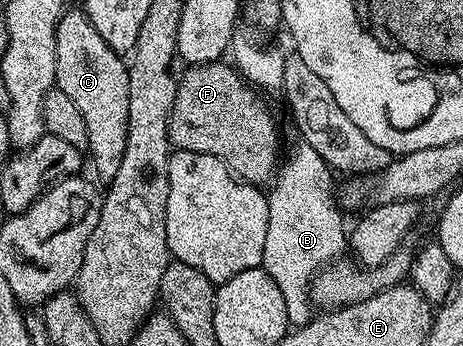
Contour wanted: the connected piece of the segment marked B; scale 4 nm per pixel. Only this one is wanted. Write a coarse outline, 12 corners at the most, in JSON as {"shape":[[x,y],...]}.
{"shape":[[298,140],[268,192],[265,270],[287,322],[347,247],[332,168]]}

